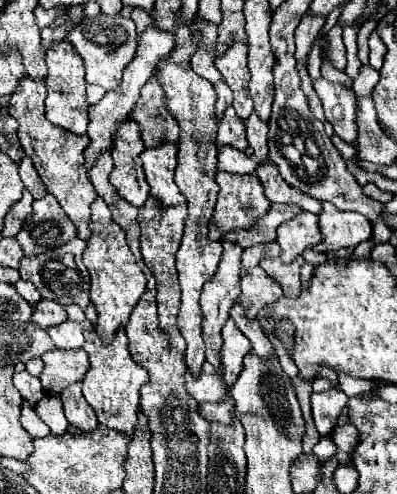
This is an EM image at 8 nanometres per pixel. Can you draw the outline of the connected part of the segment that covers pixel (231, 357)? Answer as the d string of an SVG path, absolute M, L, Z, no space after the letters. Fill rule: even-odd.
M228 319L224 329L222 329L222 337L224 337L224 345L220 349L220 363L222 363L222 375L224 381L228 383L228 387L232 387L232 383L236 381L236 377L240 375L242 369L242 359L246 357L246 353L252 349L250 341L238 331L234 319Z

